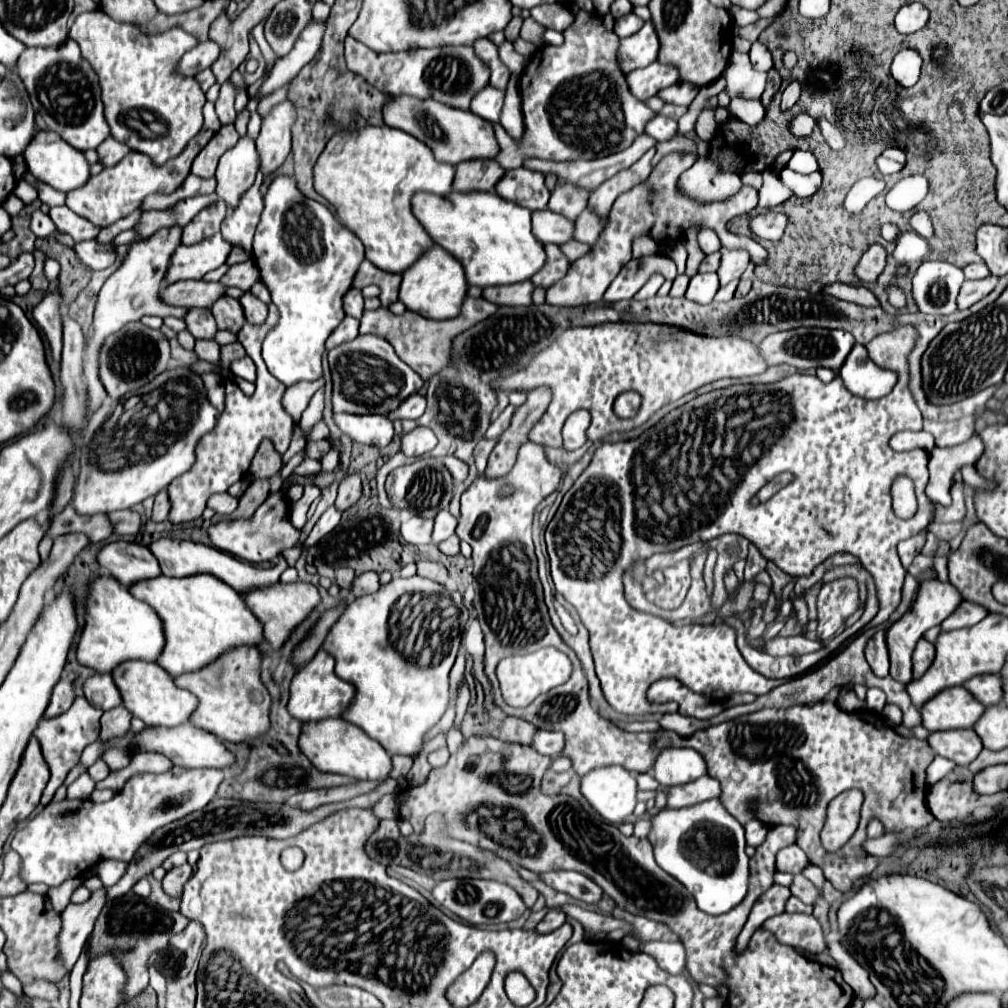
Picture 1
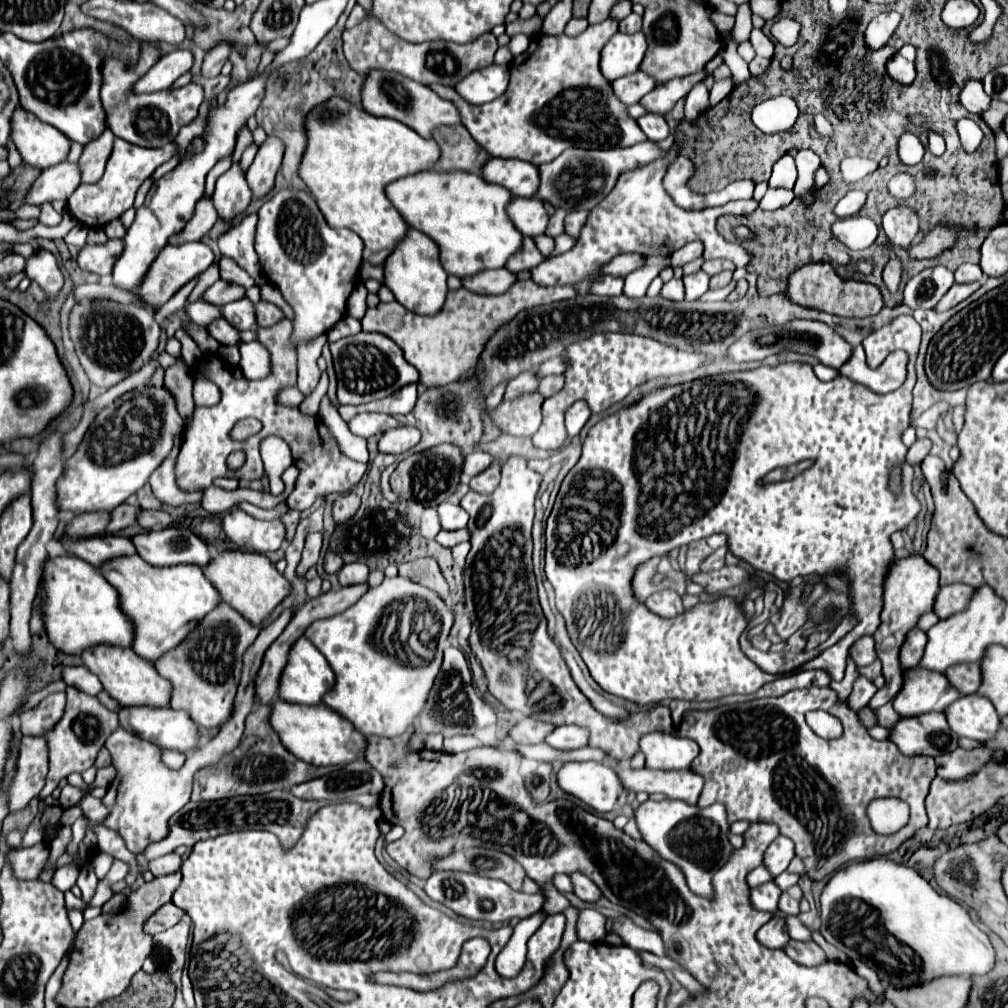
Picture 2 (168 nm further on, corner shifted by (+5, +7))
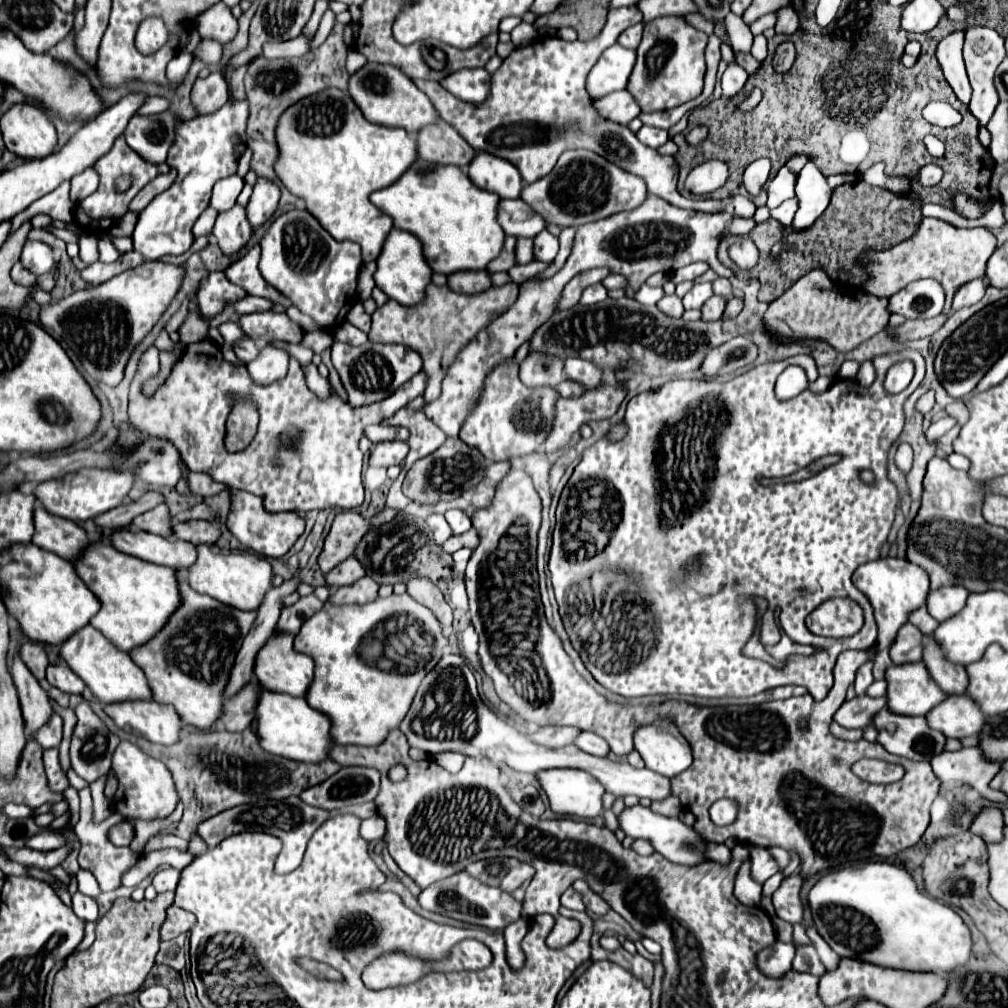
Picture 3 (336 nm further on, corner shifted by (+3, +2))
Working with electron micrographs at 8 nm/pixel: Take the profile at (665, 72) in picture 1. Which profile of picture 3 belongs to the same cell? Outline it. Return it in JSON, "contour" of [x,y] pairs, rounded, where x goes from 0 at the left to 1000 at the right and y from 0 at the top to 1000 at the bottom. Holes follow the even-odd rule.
{"contour":[[[623,88],[605,92],[591,100],[591,106],[601,118],[609,118],[611,122],[625,122],[629,116],[635,114],[635,104]]]}

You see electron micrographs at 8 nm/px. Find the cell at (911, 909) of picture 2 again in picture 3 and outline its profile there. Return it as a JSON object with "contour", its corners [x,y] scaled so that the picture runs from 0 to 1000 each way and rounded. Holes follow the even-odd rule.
{"contour":[[[873,854],[826,863],[804,882],[802,894],[812,926],[833,949],[911,965],[940,965],[960,957],[962,922],[946,902],[915,888],[899,862]]]}

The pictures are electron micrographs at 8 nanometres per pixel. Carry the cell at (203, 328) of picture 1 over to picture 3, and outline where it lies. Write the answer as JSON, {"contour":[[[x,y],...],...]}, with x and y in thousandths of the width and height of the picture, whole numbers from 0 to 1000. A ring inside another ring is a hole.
{"contour":[[[240,334],[232,340],[232,350],[236,352],[236,356],[240,356],[242,360],[248,360],[248,356],[252,356],[256,352],[256,342],[248,336],[248,334]]]}

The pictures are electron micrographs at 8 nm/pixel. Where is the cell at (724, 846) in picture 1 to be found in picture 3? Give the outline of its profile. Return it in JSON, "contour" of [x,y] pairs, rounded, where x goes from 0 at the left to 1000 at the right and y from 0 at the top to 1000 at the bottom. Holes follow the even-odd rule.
{"contour":[[[629,799],[629,801],[621,801],[617,805],[617,809],[613,811],[613,814],[615,814],[615,820],[619,822],[621,828],[625,828],[627,832],[645,834],[647,840],[655,848],[661,848],[661,852],[665,852],[667,856],[673,856],[673,858],[696,858],[698,854],[702,854],[702,850],[700,850],[702,834],[688,820],[677,816],[675,811],[659,811],[655,807],[649,807],[645,801]]]}

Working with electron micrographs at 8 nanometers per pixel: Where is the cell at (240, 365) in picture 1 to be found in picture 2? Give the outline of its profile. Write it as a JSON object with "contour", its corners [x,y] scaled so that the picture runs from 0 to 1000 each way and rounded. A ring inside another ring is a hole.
{"contour":[[[246,339],[246,341],[238,341],[238,351],[240,351],[240,369],[244,375],[248,377],[258,377],[264,375],[270,367],[270,359],[268,359],[268,351],[266,347],[262,347],[260,339]]]}

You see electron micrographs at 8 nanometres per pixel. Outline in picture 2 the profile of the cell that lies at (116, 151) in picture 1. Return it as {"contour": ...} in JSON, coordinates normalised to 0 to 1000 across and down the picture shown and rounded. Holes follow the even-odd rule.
{"contour":[[[105,127],[103,133],[99,133],[99,137],[91,139],[83,145],[83,151],[77,159],[81,183],[91,183],[101,177],[105,159],[111,151],[111,143],[113,143],[113,133],[111,133],[111,129]]]}

